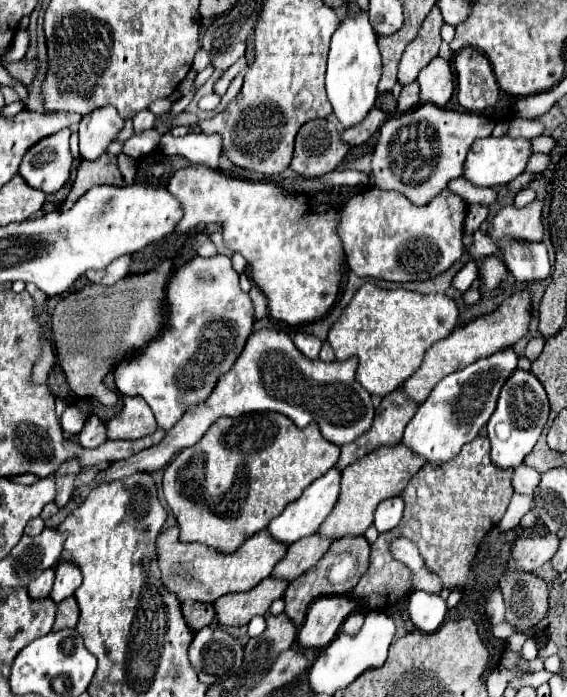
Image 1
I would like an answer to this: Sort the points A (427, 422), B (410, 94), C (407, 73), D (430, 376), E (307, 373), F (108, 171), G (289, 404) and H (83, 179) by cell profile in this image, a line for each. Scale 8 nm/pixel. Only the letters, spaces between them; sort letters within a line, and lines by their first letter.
A
B
C
D
E G
F H

